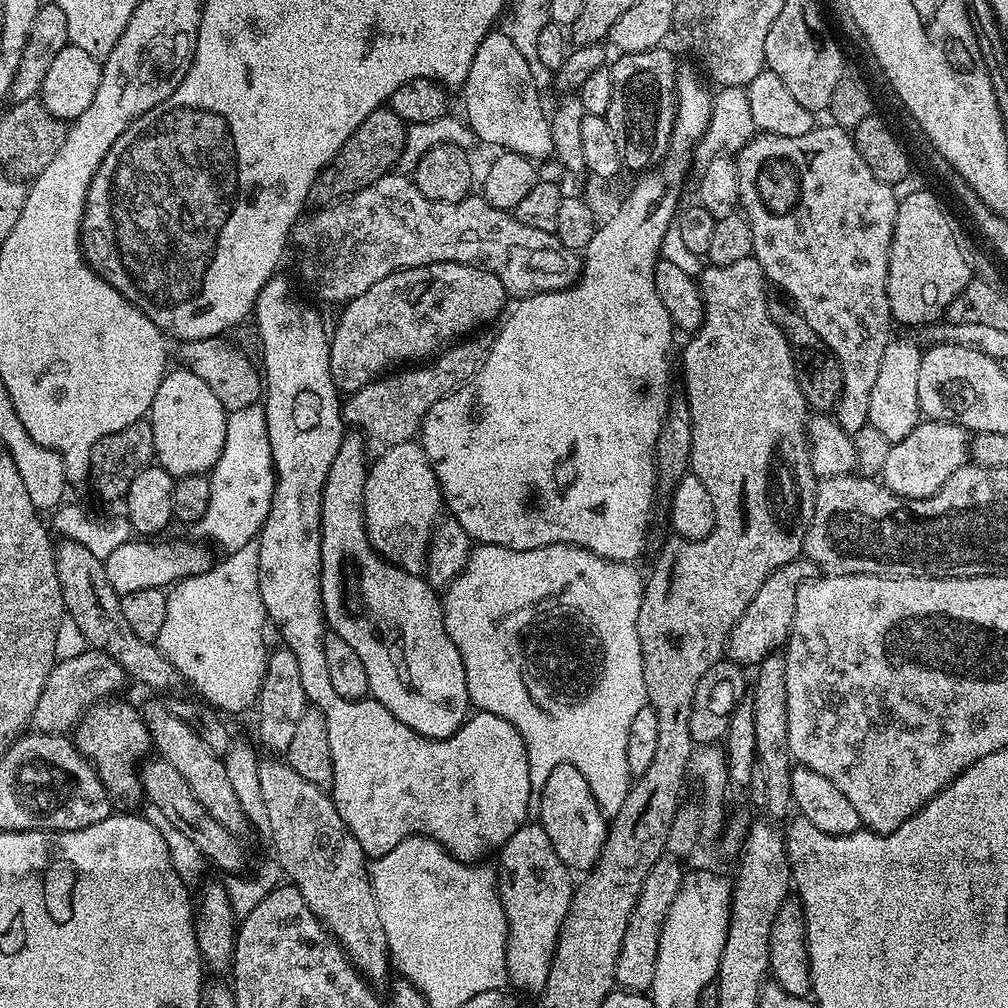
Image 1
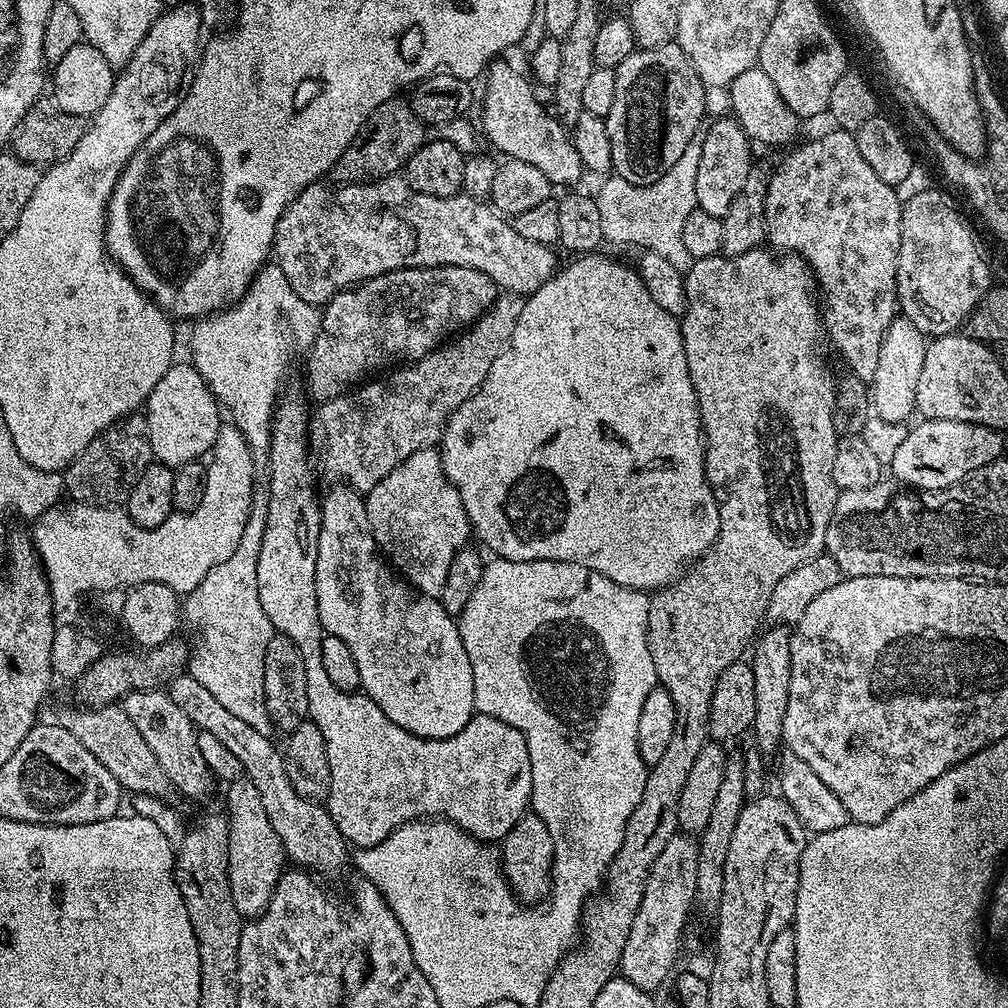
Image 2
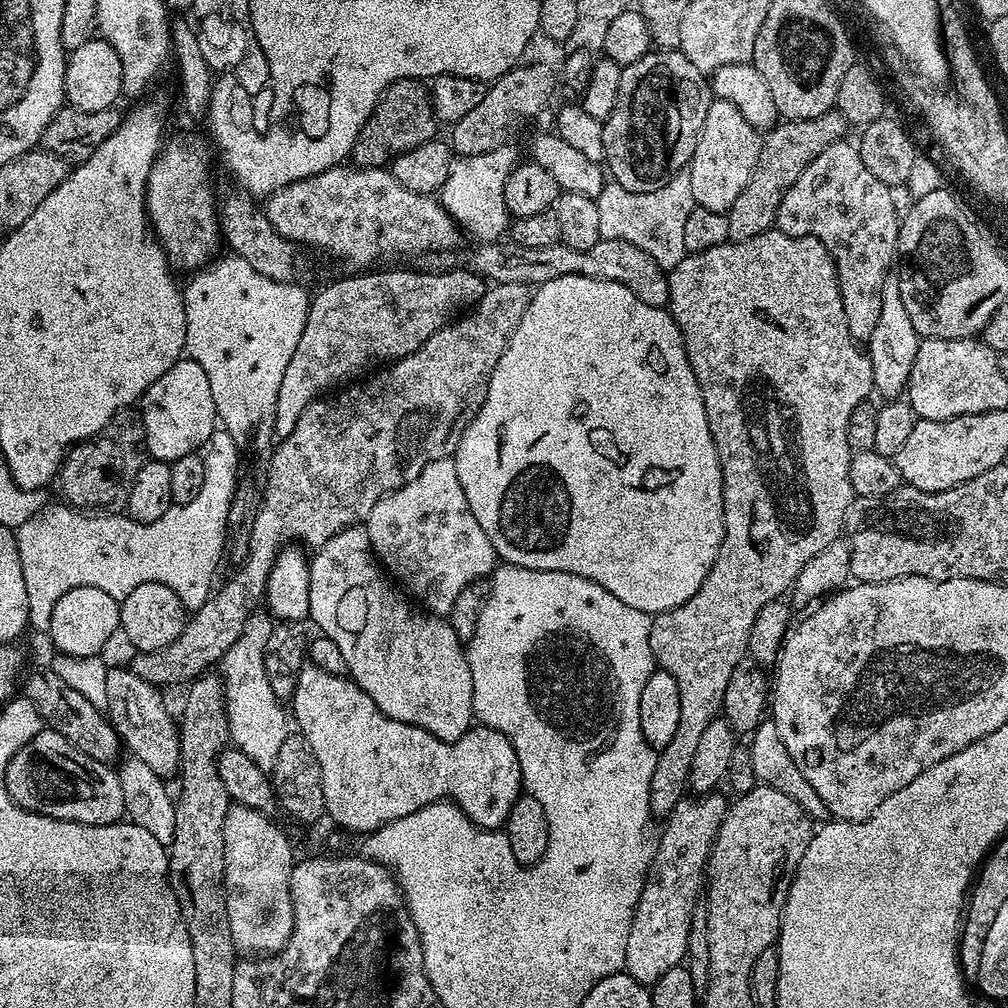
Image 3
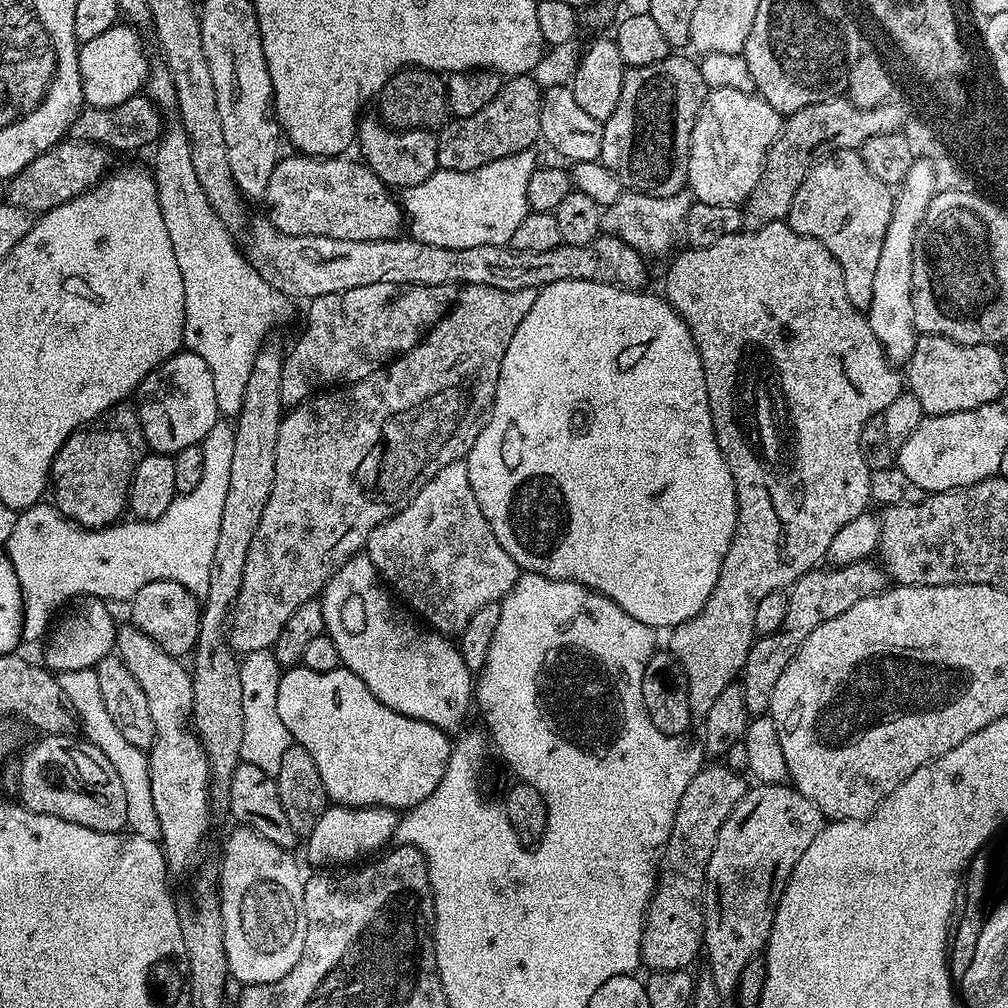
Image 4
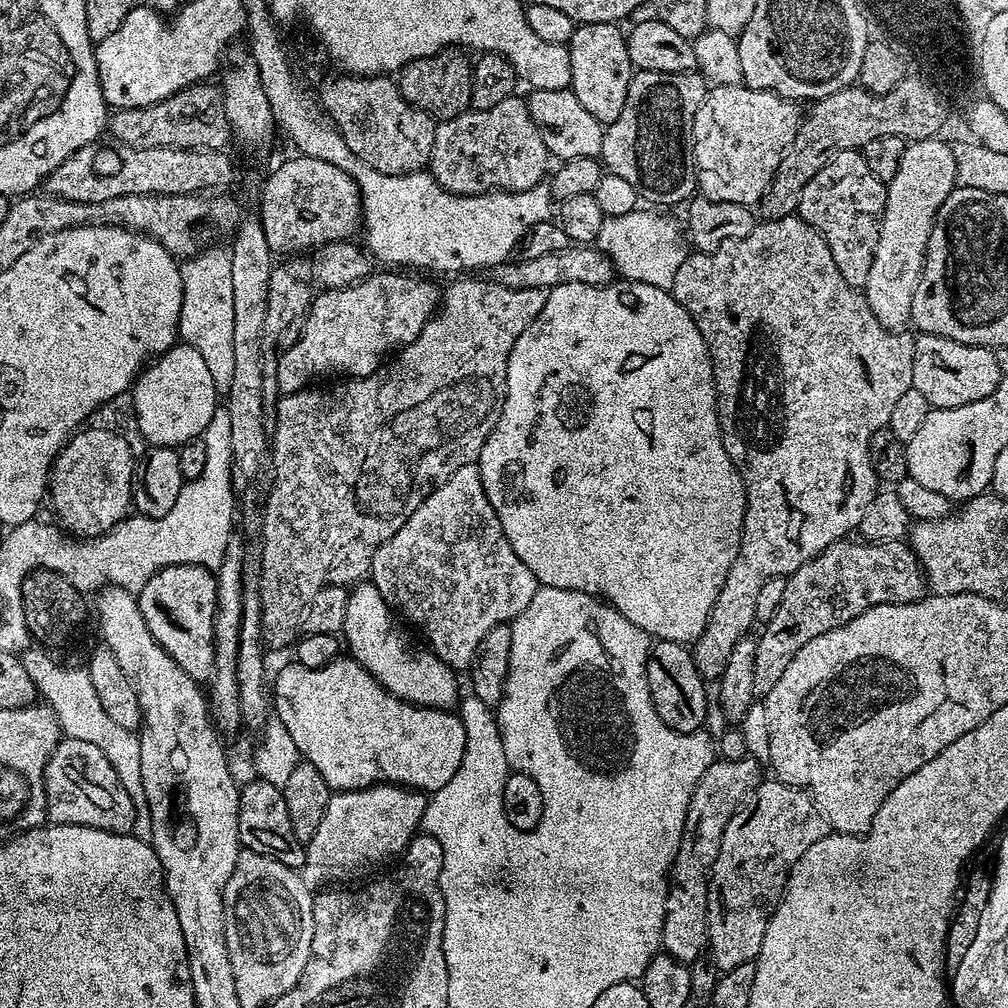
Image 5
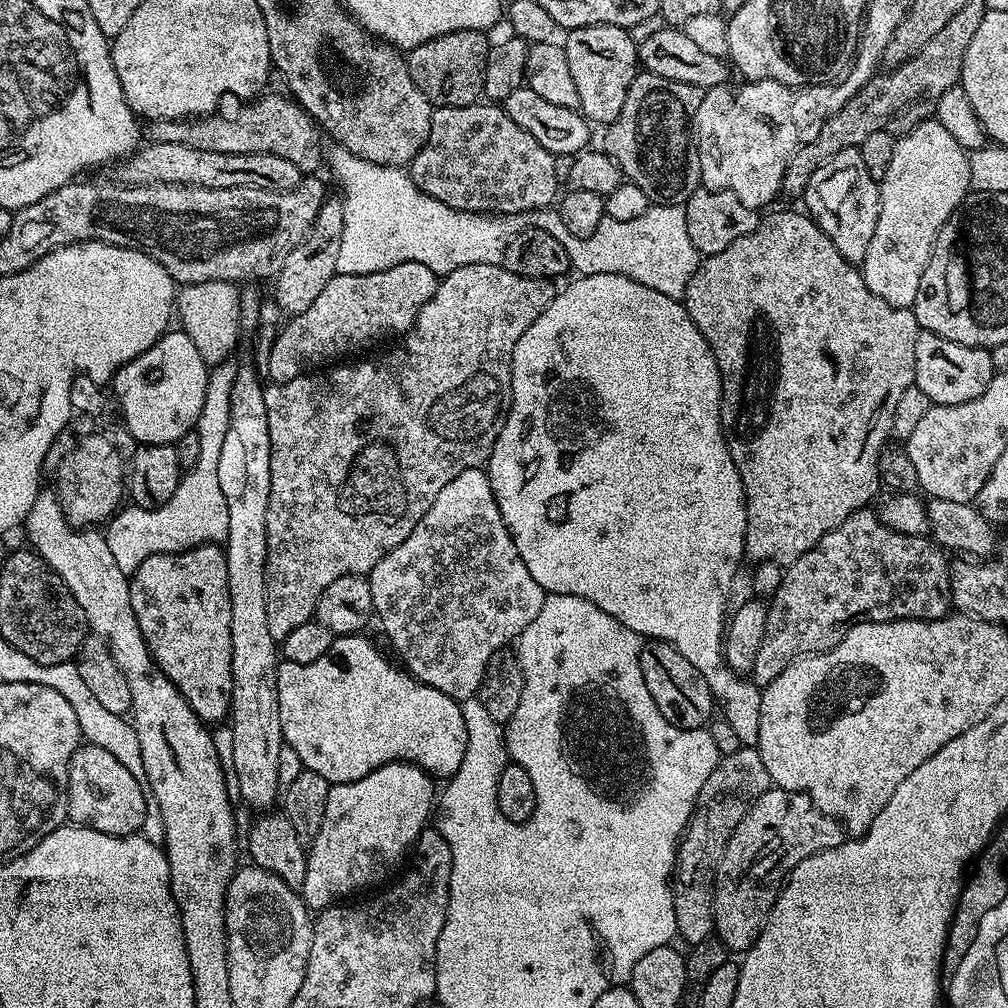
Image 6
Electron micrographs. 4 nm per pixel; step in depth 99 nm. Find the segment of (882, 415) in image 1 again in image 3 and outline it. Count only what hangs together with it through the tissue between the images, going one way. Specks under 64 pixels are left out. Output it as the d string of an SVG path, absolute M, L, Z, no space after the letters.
M889 278L882 290L882 314L878 318L878 326L874 326L874 334L870 334L866 342L866 351L872 363L872 387L877 393L881 392L884 398L905 395L921 339L914 330L914 322L910 322L910 314L906 314L906 306L902 306L899 279Z

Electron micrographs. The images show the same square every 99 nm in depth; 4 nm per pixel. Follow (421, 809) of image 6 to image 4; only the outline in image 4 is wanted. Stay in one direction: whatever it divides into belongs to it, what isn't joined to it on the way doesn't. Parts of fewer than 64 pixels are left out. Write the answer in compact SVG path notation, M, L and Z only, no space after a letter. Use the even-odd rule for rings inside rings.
M329 806L324 809L322 818L318 818L318 826L314 826L312 833L306 837L308 860L312 864L317 864L320 867L317 869L320 870L335 869L332 868L335 864L344 864L340 866L355 865L357 862L387 849L393 843L397 821L398 812L395 808ZM371 852L376 853L371 854ZM363 856L368 857L363 858ZM355 860L360 861L355 862Z

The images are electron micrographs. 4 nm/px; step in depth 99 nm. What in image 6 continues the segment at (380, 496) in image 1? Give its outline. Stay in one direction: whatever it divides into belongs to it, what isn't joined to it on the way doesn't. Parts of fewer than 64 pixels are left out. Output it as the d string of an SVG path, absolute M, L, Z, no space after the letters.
M484 468L462 470L462 474L458 474L458 478L454 478L454 482L446 482L446 486L442 486L438 498L434 498L430 510L426 510L426 514L422 514L418 526L414 526L414 530L410 530L410 534L405 540L398 546L394 546L394 550L390 550L390 554L383 556L372 567L371 572L367 573L367 577L370 582L370 594L374 598L375 619L378 624L380 620L389 642L396 647L396 652L400 655L401 660L399 663L420 683L442 690L442 694L454 698L457 702L475 697L479 693L480 683L484 677L484 671L488 669L490 658L497 652L507 649L522 634L522 630L526 630L526 626L530 626L530 622L534 622L534 618L538 618L538 610L542 610L546 599L542 586L538 586L538 582L534 582L534 578L530 575L530 570L526 570L526 562L522 562L522 558L518 554L518 546L514 546L514 538L508 533L506 522L502 522L502 514L498 510L494 490L490 486L488 473Z

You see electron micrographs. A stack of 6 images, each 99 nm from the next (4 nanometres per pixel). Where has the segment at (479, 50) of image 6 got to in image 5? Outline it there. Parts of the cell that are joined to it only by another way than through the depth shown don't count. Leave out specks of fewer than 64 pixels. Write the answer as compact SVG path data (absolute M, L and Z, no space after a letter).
M445 50L411 60L398 73L402 98L406 98L406 102L410 102L418 110L430 114L437 122L469 111L472 108L470 90L473 61L467 60L463 55L467 56L460 50Z

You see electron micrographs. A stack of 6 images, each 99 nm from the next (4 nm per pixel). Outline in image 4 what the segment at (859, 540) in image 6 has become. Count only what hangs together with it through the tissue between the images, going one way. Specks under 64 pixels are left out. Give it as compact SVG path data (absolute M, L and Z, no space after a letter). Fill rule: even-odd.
M871 559L859 560L853 564L839 566L817 566L812 571L802 574L799 580L787 589L788 613L777 632L770 632L753 639L752 648L742 669L738 683L744 690L744 705L749 713L764 714L772 707L772 695L782 670L794 658L794 654L814 634L822 622L846 614L854 602L870 598L875 592L882 592L886 587L886 573L879 563L872 564ZM885 580L885 581L884 581Z

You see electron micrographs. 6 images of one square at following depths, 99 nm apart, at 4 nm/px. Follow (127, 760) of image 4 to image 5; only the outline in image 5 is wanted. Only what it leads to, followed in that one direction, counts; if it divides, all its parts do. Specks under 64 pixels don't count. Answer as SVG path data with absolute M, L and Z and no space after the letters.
M29 646L26 651L19 653L22 666L26 666L26 674L30 674L30 678L36 686L37 693L46 701L52 713L58 718L61 733L69 740L85 740L94 746L98 746L98 750L102 750L102 754L106 754L106 762L110 762L110 766L114 766L114 774L118 774L118 782L122 782L122 790L126 790L126 794L130 794L130 802L134 802L134 810L136 817L134 818L134 826L131 835L137 836L142 842L148 842L152 839L152 819L150 818L150 806L146 802L146 794L142 790L142 746L140 745L140 737L136 732L125 730L124 727L118 726L118 722L114 722L106 715L106 709L102 706L102 701L98 699L98 693L94 691L94 686L90 682L90 674L87 667L67 668L64 664L59 664L56 660L51 660L44 652L39 652L36 646Z

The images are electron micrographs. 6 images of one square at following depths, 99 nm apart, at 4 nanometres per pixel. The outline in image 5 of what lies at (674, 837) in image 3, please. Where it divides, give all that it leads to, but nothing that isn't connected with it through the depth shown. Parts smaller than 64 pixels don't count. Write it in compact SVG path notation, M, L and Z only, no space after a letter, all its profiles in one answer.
M749 755L738 758L738 762L716 758L706 774L702 774L698 786L694 786L680 848L672 863L660 939L663 951L686 965L705 955L708 948L708 873L711 873L716 861L716 851L720 849L726 822L730 822L741 804L762 783L760 768L761 761Z

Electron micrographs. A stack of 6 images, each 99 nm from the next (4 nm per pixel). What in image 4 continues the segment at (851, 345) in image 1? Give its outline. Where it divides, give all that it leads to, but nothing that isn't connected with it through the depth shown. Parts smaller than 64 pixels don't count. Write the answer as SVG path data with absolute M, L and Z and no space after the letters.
M837 150L806 174L798 194L794 194L794 206L788 211L786 222L793 230L803 236L815 236L834 254L838 266L842 266L846 294L861 310L866 310L874 298L874 270L882 254L886 226L890 226L893 203L893 189L870 174L859 151Z

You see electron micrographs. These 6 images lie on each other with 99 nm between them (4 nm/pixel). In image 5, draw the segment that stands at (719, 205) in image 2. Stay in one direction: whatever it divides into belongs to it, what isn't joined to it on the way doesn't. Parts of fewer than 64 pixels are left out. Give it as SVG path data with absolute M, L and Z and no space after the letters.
M743 83L709 87L690 125L690 163L703 196L718 202L759 205L782 154L800 128L802 112L796 108L777 92L754 90Z

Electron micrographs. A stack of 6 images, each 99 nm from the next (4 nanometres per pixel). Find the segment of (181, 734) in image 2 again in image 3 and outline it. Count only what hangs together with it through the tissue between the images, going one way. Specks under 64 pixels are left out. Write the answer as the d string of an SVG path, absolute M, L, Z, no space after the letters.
M109 667L106 674L106 715L119 733L123 747L135 759L146 762L154 774L175 777L180 767L180 730L177 717L172 716L168 704L157 685L138 678L131 667Z

